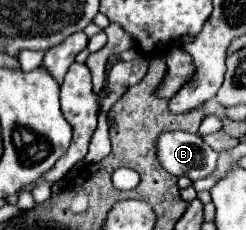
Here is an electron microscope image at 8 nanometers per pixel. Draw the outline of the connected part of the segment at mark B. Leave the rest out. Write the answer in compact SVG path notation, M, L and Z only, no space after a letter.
M173 130L157 138L157 160L173 176L187 176L191 180L205 178L215 170L217 152L209 148L201 136Z

